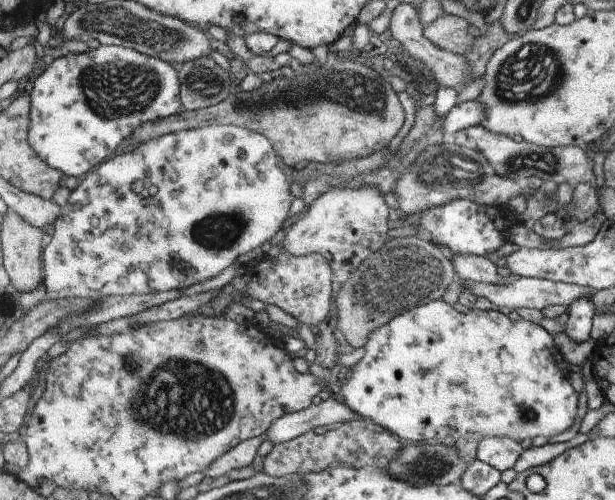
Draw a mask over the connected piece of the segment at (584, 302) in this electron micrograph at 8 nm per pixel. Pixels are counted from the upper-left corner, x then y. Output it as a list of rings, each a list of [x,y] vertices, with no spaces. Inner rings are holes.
[[[581,296],[575,298],[575,302],[569,304],[567,322],[563,325],[565,336],[569,336],[573,342],[585,342],[589,340],[591,322],[595,314],[591,298]]]

